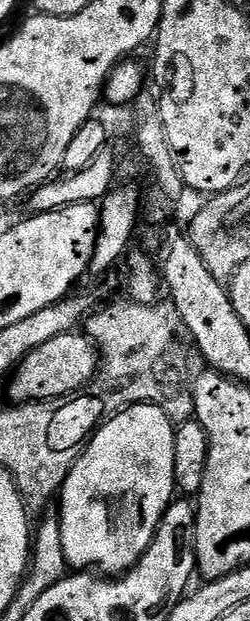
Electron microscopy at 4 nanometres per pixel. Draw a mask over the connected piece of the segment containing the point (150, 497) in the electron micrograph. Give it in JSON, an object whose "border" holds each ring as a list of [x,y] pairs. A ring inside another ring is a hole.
{"border":[[[137,403],[109,416],[94,432],[90,442],[74,459],[74,467],[68,473],[66,484],[60,492],[62,540],[66,562],[71,568],[97,569],[107,576],[118,577],[138,565],[140,557],[144,557],[144,553],[152,545],[154,534],[158,532],[158,526],[162,524],[176,495],[175,430],[175,424],[166,416],[164,409],[151,403]]]}

